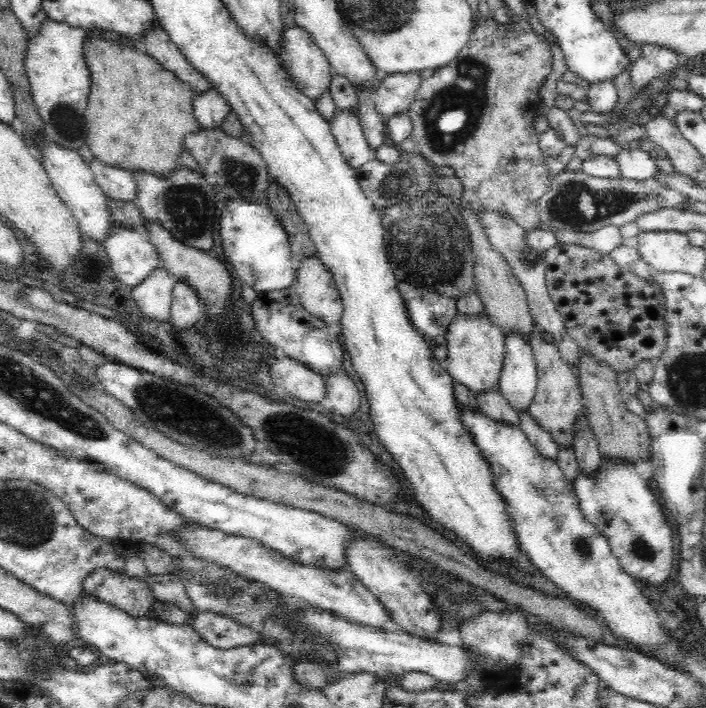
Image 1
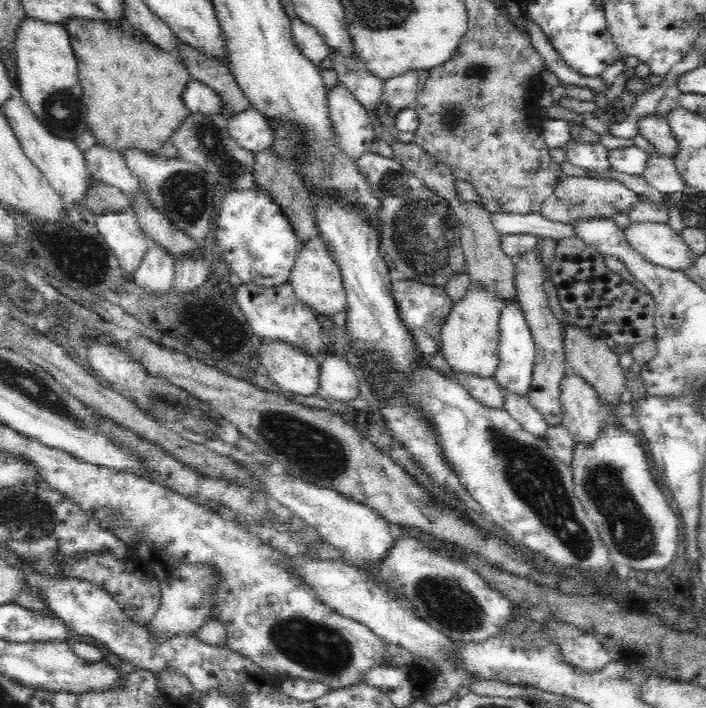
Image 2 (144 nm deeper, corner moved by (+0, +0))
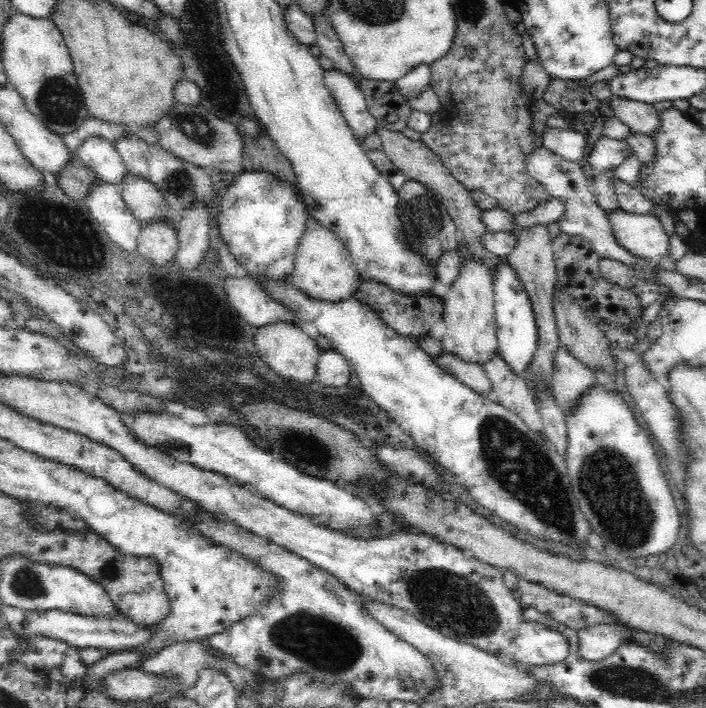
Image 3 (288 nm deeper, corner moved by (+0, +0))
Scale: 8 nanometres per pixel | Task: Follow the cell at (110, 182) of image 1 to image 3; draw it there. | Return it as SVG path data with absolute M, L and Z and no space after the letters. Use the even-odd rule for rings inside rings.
M100 136L86 138L76 154L106 184L120 186L130 176L116 146L106 138L100 138Z

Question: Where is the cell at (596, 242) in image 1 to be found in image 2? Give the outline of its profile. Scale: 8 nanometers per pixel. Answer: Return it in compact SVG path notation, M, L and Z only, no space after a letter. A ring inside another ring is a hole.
M492 214L492 226L500 236L530 234L534 238L552 238L554 242L576 236L574 226L546 220L542 214Z

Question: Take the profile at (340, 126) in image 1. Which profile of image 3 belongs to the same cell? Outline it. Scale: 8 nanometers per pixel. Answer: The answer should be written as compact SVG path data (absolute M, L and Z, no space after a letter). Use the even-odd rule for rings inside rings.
M326 70L324 84L328 86L330 96L336 102L338 110L342 112L344 120L350 124L354 136L364 146L364 138L368 134L374 134L378 128L376 118L368 110L368 102L366 102L364 92L358 88L358 84L354 80L346 78L338 70Z

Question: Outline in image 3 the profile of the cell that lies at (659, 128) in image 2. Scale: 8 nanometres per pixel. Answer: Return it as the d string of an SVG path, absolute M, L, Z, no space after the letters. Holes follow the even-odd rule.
M612 98L610 108L616 118L620 118L632 132L652 136L660 128L660 112L656 112L650 104L626 100L626 98Z

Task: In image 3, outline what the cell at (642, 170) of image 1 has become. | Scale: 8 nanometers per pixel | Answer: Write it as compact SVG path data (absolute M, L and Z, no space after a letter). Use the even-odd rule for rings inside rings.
M600 136L590 150L588 164L596 170L596 174L606 172L606 170L616 170L626 160L628 152L634 152L634 150L626 144L626 140Z

